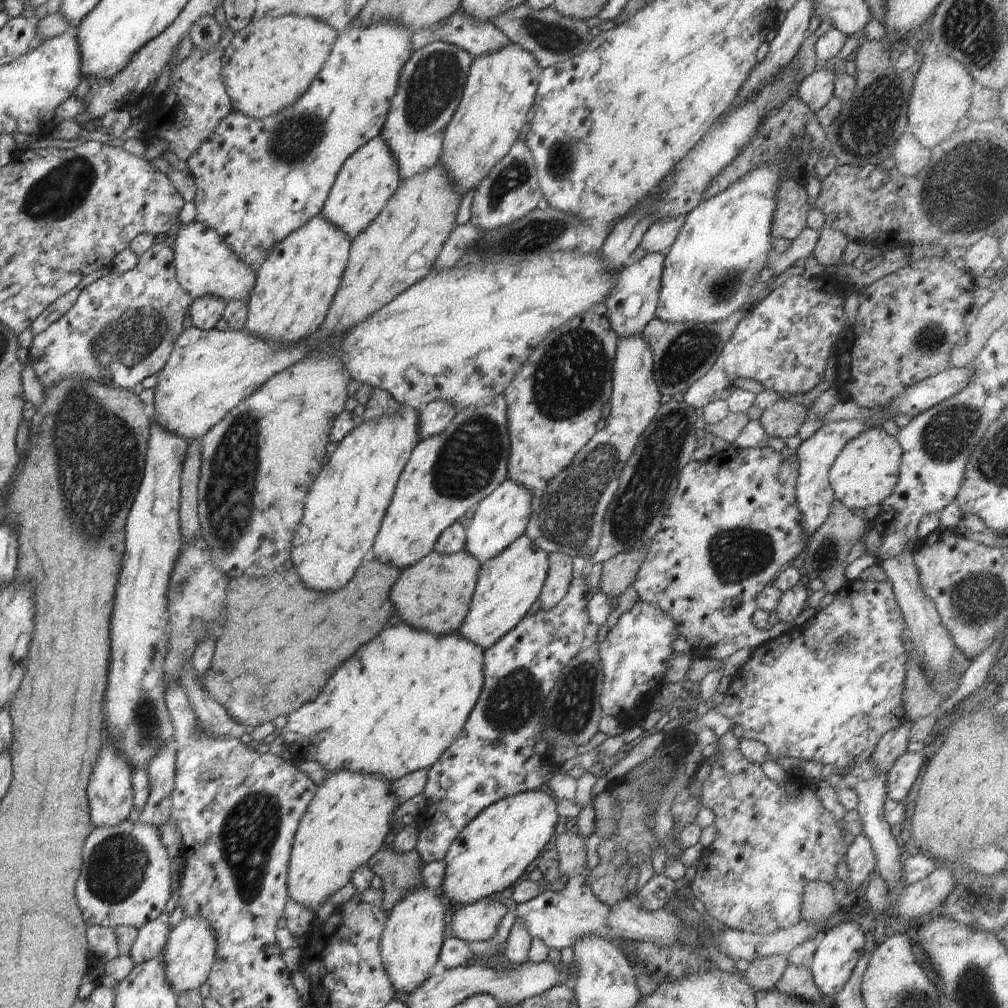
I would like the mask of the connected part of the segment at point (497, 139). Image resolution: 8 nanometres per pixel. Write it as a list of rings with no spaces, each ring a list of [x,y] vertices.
[[[511,42],[499,51],[473,57],[458,108],[446,127],[438,164],[445,170],[447,179],[462,198],[468,190],[478,188],[482,184],[492,167],[506,156],[518,136],[524,132],[522,128],[526,124],[526,114],[536,100],[541,70],[535,56],[525,51],[518,43]]]

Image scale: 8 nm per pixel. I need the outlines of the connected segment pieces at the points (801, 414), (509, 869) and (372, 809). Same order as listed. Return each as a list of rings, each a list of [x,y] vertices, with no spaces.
[[[791,400],[779,401],[764,409],[759,422],[764,426],[767,437],[782,439],[794,437],[800,432],[800,426],[806,422],[808,409],[808,406]]]
[[[526,791],[510,795],[496,801],[485,808],[477,817],[474,817],[452,841],[443,863],[447,868],[443,880],[443,892],[452,900],[455,906],[468,904],[490,898],[495,895],[500,897],[512,889],[514,882],[526,872],[526,868],[538,858],[538,854],[544,850],[544,846],[552,840],[554,832],[560,827],[559,816],[556,812],[556,802],[553,795],[542,791]]]
[[[342,769],[327,773],[323,784],[316,785],[315,795],[307,812],[300,819],[292,845],[287,872],[287,893],[290,900],[312,910],[315,915],[332,894],[351,881],[354,871],[365,865],[374,853],[391,839],[393,823],[390,821],[390,815],[400,806],[396,794],[390,790],[391,784],[392,782],[376,775],[368,775],[367,772],[356,773]]]

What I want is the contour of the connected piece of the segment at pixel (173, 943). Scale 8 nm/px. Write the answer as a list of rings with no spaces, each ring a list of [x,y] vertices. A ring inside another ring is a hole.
[[[197,915],[196,917],[184,916],[170,931],[163,952],[163,963],[165,979],[177,994],[177,998],[184,991],[199,989],[207,982],[217,953],[217,940],[213,930],[206,919]]]

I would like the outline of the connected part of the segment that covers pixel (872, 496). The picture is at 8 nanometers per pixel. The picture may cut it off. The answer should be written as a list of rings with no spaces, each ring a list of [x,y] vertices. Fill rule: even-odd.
[[[881,426],[860,433],[860,436],[856,436],[844,446],[828,472],[828,479],[836,499],[852,511],[880,505],[896,488],[900,458],[902,450],[898,440],[890,436]]]

